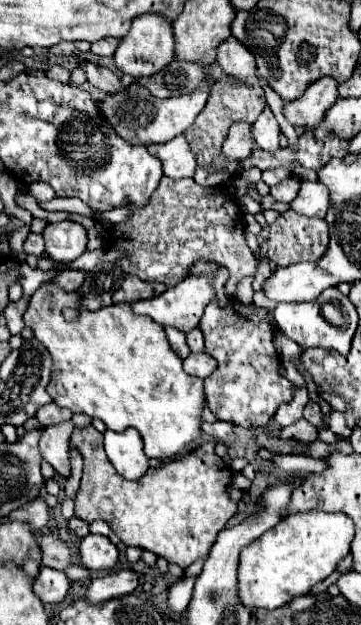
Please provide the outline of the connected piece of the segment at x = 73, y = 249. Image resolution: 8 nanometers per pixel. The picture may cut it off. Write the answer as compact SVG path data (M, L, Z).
M75 221L49 223L43 231L45 251L57 263L69 263L83 255L87 247L87 231Z

